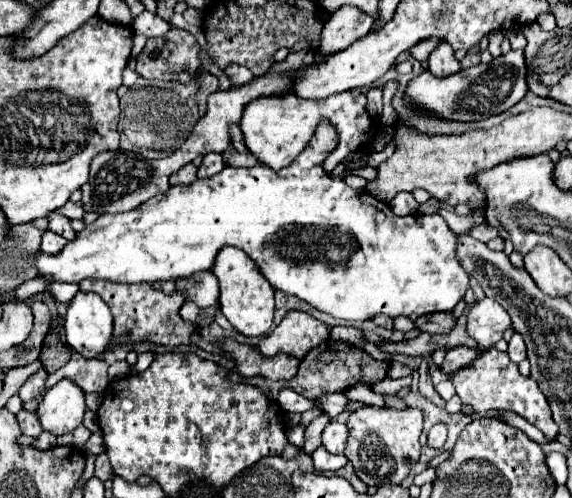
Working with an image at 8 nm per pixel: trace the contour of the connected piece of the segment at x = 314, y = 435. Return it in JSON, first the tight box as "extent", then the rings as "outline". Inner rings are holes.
{"extent":[302,414,330,454],"outline":[[[322,414],[322,416],[318,416],[318,418],[306,428],[306,438],[304,438],[304,448],[302,448],[306,454],[312,454],[312,452],[322,444],[322,432],[324,432],[324,428],[326,428],[328,422],[330,422],[328,414]]]}

